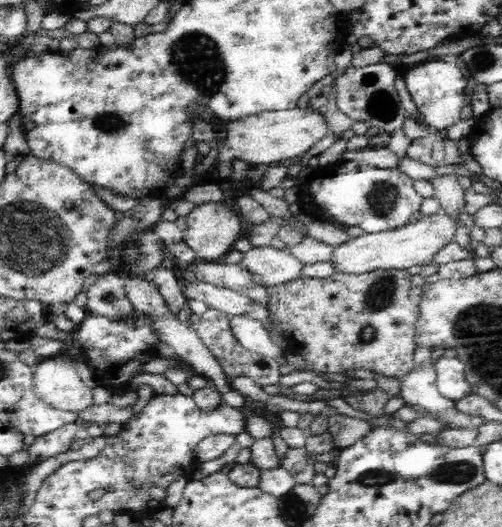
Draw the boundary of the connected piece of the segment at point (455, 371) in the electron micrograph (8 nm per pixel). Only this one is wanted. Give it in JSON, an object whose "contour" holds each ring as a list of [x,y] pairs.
{"contour":[[[441,356],[435,362],[435,369],[438,372],[438,391],[446,399],[458,401],[471,394],[470,383],[464,378],[465,365],[459,358]]]}

